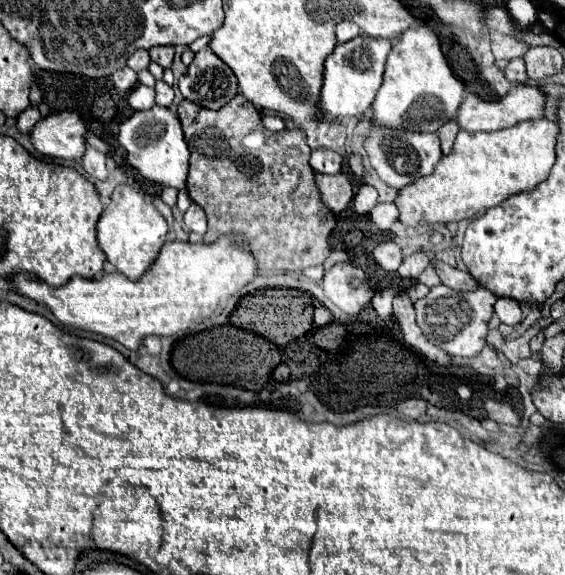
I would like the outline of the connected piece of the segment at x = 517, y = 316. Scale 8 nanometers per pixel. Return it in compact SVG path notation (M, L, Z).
M497 298L497 304L495 304L495 312L499 316L499 320L503 324L519 324L521 322L521 308L517 304L517 300L511 300L511 298Z

